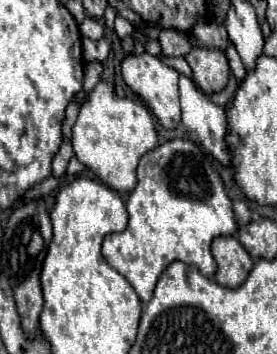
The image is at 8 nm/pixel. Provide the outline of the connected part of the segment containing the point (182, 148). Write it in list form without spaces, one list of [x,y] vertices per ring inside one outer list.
[[[172,139],[164,145],[148,151],[138,165],[138,185],[130,193],[126,201],[126,209],[130,215],[128,227],[122,233],[108,235],[102,243],[102,255],[106,257],[108,265],[114,267],[128,283],[136,289],[140,301],[146,305],[152,299],[152,291],[168,269],[170,263],[182,261],[200,269],[202,275],[212,277],[216,273],[216,261],[212,257],[210,245],[214,237],[232,237],[238,231],[238,223],[232,211],[232,201],[224,189],[224,183],[214,169],[214,165],[206,159],[206,155],[188,139]]]

